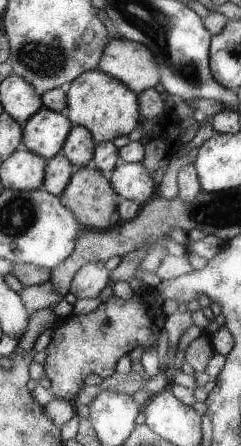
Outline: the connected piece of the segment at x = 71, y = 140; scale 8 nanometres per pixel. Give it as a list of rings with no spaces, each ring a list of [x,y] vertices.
[[[73,126],[66,138],[62,154],[73,166],[78,168],[92,164],[96,144],[91,133],[82,126]]]

